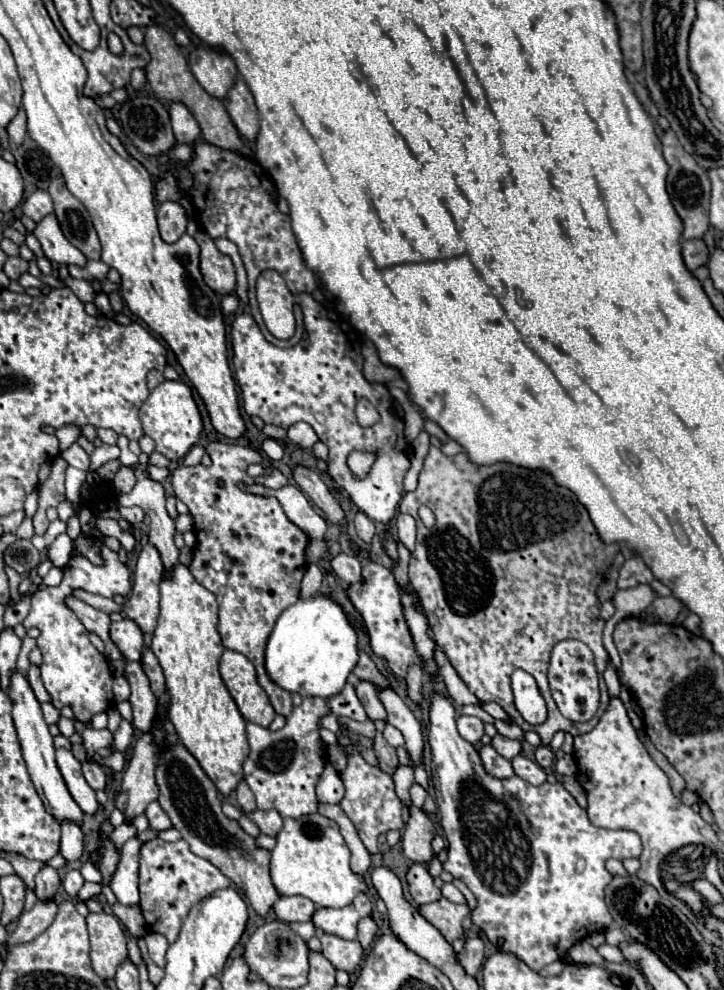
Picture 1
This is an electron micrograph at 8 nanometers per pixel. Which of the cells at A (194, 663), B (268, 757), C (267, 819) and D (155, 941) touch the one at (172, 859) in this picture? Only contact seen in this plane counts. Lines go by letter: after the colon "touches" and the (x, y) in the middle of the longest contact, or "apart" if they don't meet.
A: apart
B: apart
C: apart
D: touches (161, 934)

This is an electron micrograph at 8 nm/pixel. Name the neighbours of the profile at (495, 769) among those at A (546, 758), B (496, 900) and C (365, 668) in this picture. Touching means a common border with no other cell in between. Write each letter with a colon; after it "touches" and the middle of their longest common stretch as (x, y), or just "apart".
A: apart
B: touches (487, 772)
C: apart

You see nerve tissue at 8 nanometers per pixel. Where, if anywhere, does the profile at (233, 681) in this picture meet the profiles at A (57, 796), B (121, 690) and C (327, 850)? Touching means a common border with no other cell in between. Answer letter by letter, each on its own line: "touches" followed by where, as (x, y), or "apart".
A: apart
B: apart
C: apart

